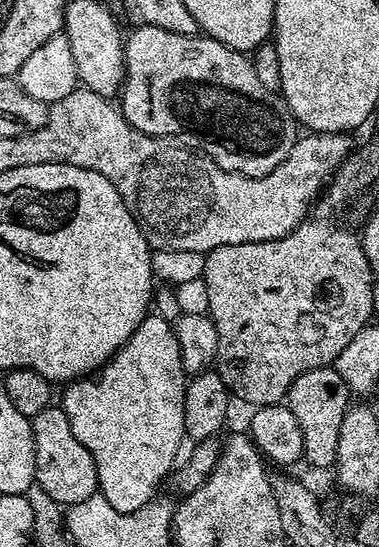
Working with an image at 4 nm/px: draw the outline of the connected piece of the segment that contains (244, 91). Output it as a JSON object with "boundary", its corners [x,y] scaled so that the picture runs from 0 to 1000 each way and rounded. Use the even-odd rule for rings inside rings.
{"boundary":[[[364,44],[346,62],[330,64],[327,90],[332,148],[317,166],[317,199],[338,227],[369,241],[420,249],[499,247],[573,303],[649,325],[715,318],[760,278],[770,278],[792,250],[789,225],[778,223],[741,170],[686,154],[668,112],[641,93],[602,88],[565,69],[467,62],[383,44]]]}

